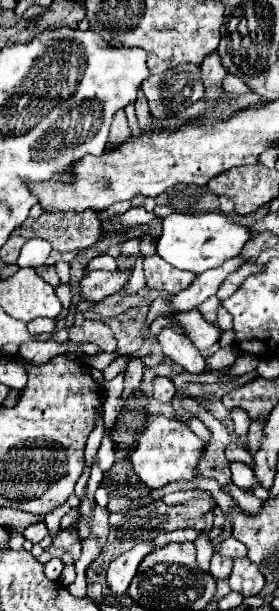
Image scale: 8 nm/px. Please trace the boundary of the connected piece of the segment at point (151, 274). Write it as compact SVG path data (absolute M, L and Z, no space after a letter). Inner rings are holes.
M160 255L144 257L144 273L146 273L146 285L150 289L166 291L170 295L180 293L196 279L194 273L186 273L168 265Z

